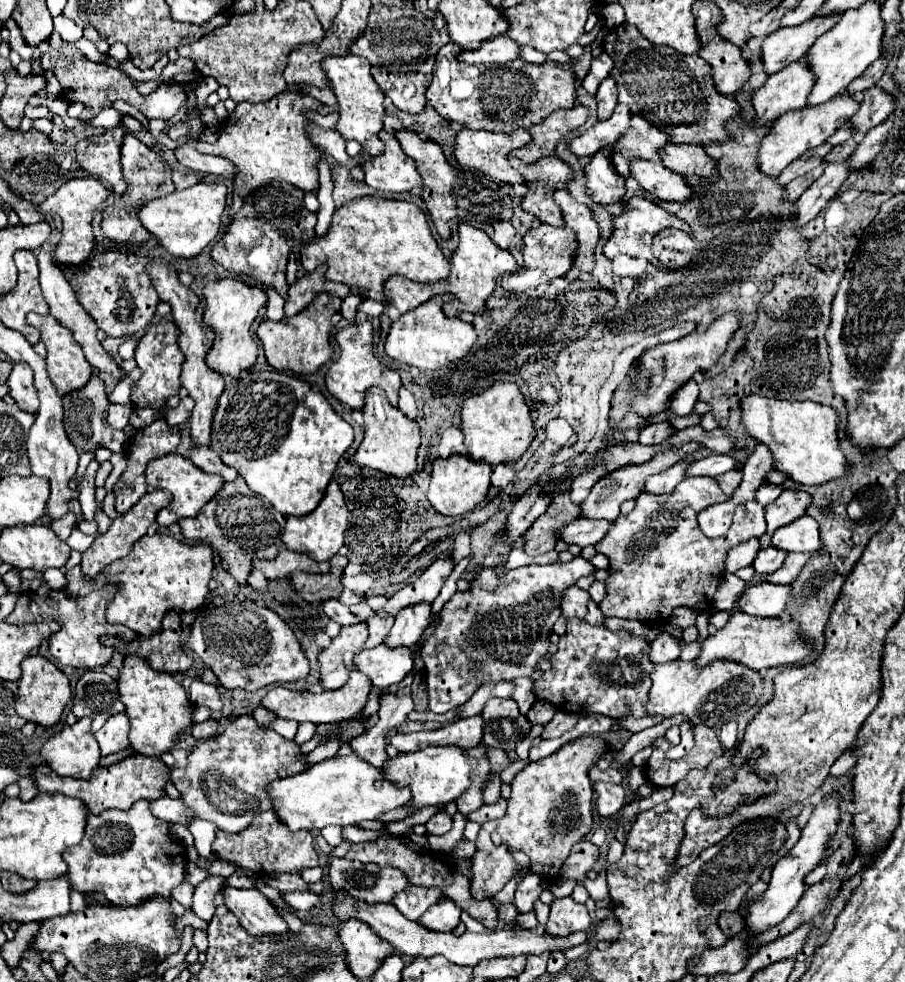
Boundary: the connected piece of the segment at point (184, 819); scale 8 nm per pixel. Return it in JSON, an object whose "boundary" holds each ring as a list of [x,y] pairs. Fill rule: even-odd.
{"boundary":[[[161,797],[157,801],[151,801],[151,809],[153,809],[153,815],[161,821],[173,821],[173,823],[189,825],[189,819],[195,819],[193,811],[187,809],[183,805],[183,801],[179,801],[179,799]]]}

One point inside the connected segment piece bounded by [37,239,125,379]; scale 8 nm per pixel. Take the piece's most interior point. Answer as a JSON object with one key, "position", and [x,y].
{"position":[56,289]}

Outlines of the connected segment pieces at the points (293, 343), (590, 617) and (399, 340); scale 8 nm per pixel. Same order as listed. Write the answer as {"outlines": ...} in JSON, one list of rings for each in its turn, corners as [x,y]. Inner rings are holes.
{"outlines":[[[[319,293],[311,305],[307,305],[301,313],[293,317],[283,317],[281,321],[265,319],[257,327],[257,337],[263,343],[267,363],[277,371],[287,371],[295,375],[315,373],[323,363],[327,363],[333,355],[333,347],[329,343],[329,333],[335,323],[341,321],[341,299],[329,293]]],[[[591,599],[589,601],[589,613],[585,615],[585,623],[589,623],[589,625],[601,625],[603,623],[603,619],[605,619],[605,615],[601,613],[601,609],[599,609],[599,605]]],[[[441,293],[441,297],[433,297],[433,301],[419,305],[417,309],[411,309],[405,315],[401,315],[389,329],[389,335],[385,339],[385,353],[401,363],[421,369],[421,371],[439,369],[439,367],[449,365],[455,359],[465,357],[467,351],[471,349],[471,345],[475,343],[477,333],[471,323],[445,317],[445,313],[441,311],[441,303],[451,301],[451,299],[453,297],[449,293],[447,295]]]]}

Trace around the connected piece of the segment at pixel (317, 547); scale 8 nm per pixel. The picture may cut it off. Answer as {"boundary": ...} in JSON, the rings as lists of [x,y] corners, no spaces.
{"boundary":[[[331,481],[325,491],[325,497],[321,499],[315,511],[303,517],[291,517],[291,515],[287,517],[287,525],[285,525],[281,539],[291,551],[305,553],[313,561],[329,561],[343,547],[345,529],[347,529],[347,505],[345,505],[345,499],[343,499],[343,493],[337,481]]]}

